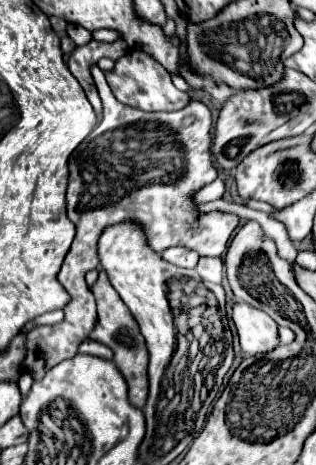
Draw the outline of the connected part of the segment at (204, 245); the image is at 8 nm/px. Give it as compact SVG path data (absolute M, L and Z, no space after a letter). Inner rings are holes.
M96 63L90 71L104 105L104 121L100 119L98 127L80 143L68 163L70 181L66 209L70 221L76 225L76 237L58 273L58 281L70 293L72 301L64 307L66 317L62 323L34 329L26 335L26 357L22 369L28 371L34 381L42 379L50 367L74 357L78 345L86 341L92 327L96 327L98 309L84 275L98 265L96 241L104 227L132 219L146 227L148 243L158 253L166 247L182 245L200 255L220 257L226 251L232 231L240 223L234 213L202 213L194 201L194 193L218 177L210 157L210 109L196 99L192 99L184 109L172 113L146 113L132 109L116 101Z

